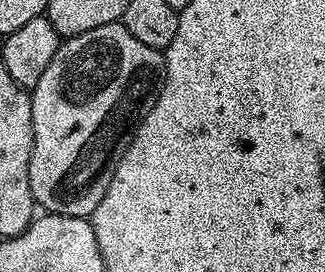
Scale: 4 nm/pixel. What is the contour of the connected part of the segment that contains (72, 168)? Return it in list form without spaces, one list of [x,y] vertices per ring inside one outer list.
[[[118,21],[108,23],[104,27],[92,27],[92,31],[84,31],[75,37],[65,38],[59,44],[56,55],[52,55],[52,63],[48,63],[44,75],[40,75],[40,83],[36,83],[36,87],[30,93],[34,142],[28,163],[28,187],[32,187],[35,206],[41,207],[47,213],[59,213],[69,217],[89,218],[94,214],[100,199],[104,199],[104,191],[108,191],[108,183],[112,183],[112,175],[116,171],[124,151],[128,151],[128,147],[138,130],[138,125],[146,118],[148,111],[152,111],[152,107],[162,90],[162,84],[165,82],[166,59],[163,50],[153,49],[144,43],[140,43],[140,39],[136,39],[136,35],[132,35],[132,31],[128,31]]]

